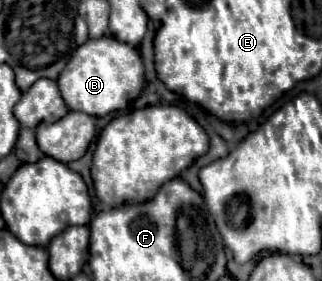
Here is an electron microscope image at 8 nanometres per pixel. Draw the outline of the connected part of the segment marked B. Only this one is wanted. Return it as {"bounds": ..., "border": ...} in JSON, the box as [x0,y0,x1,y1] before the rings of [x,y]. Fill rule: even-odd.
{"bounds":[57,35,145,117],"border":[[[103,35],[101,39],[89,39],[77,47],[61,71],[57,85],[69,109],[103,117],[107,113],[127,109],[127,105],[139,97],[143,81],[145,75],[139,51],[123,41],[117,41],[113,35]]]}

